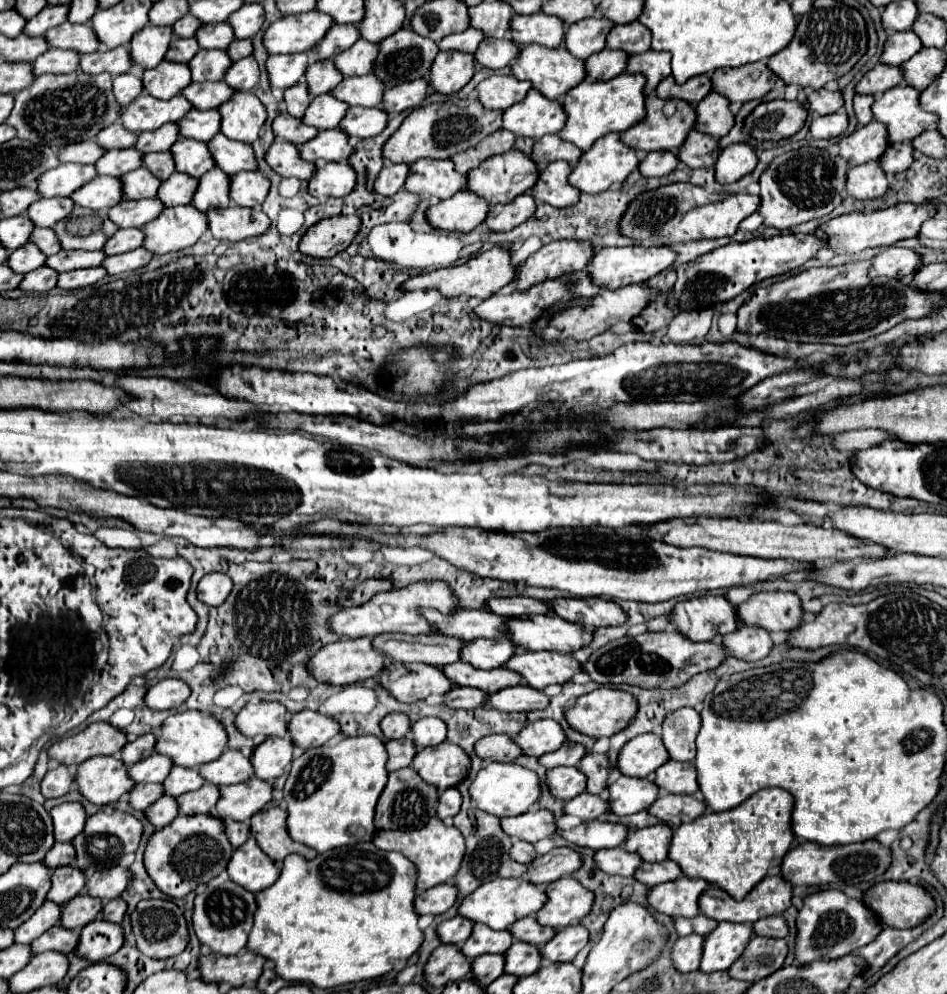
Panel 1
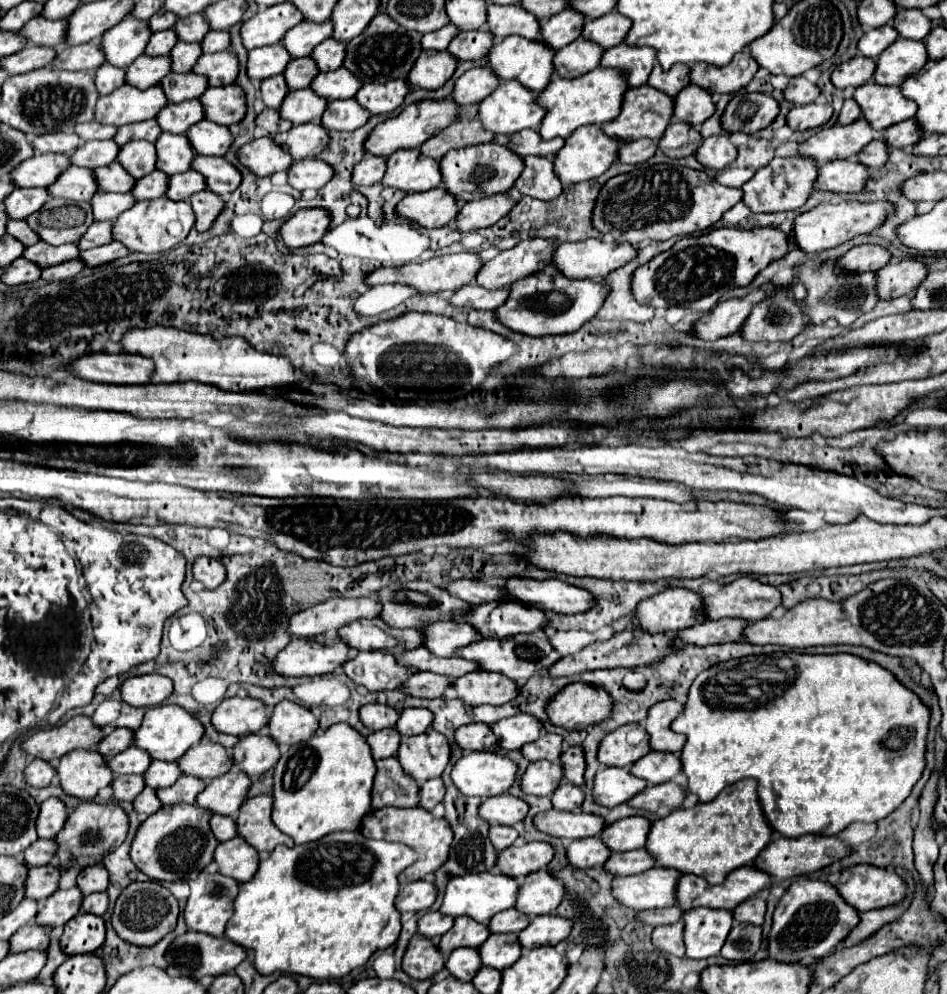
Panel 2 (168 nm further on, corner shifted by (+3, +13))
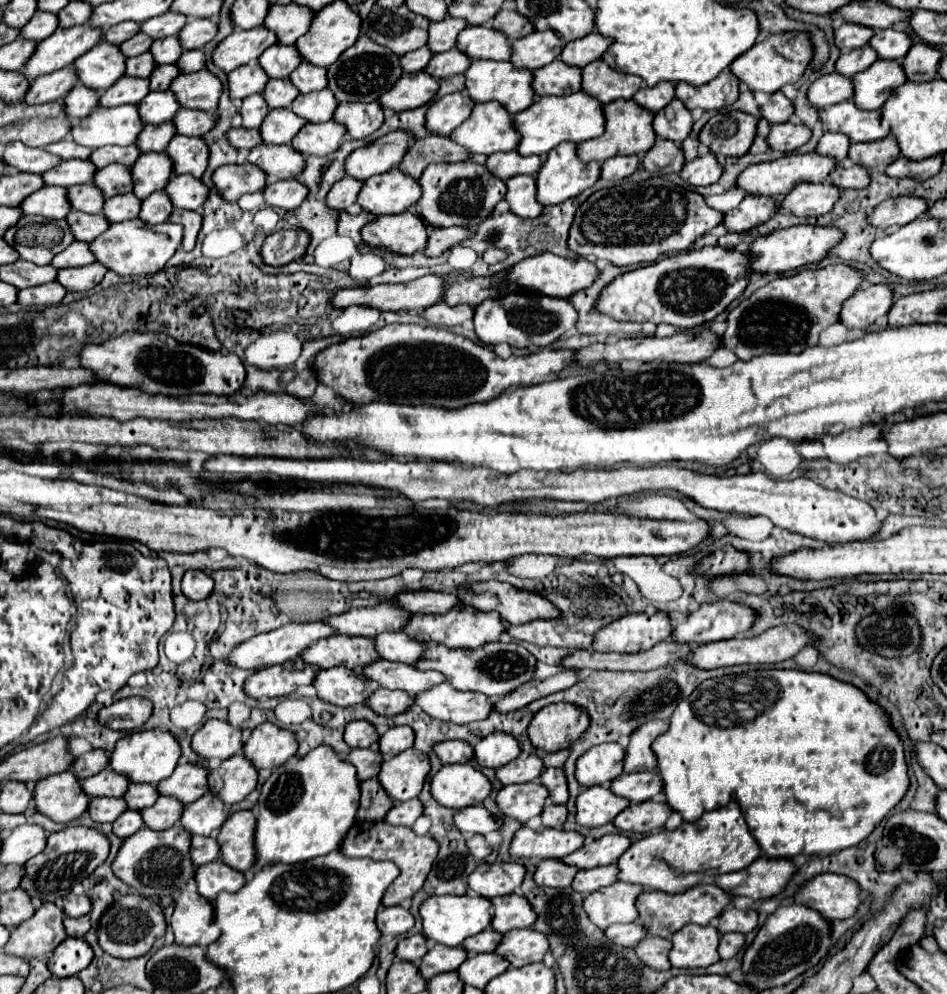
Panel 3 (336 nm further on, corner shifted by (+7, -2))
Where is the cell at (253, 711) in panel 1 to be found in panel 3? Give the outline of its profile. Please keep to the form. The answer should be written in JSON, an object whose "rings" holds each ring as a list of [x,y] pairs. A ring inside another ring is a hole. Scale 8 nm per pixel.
{"rings":[[[206,721],[190,741],[194,753],[208,761],[224,761],[242,751],[240,729],[234,729],[228,721]]]}

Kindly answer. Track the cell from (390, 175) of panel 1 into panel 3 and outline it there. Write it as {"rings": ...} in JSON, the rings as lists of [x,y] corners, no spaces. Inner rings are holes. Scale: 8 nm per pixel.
{"rings":[[[344,177],[338,183],[332,185],[332,189],[326,195],[326,207],[334,209],[334,211],[342,211],[346,207],[350,207],[356,201],[356,195],[360,191],[362,183],[352,179],[352,177]]]}

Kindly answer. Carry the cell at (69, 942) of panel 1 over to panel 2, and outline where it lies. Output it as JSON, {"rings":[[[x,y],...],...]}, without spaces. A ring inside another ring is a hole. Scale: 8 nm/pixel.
{"rings":[[[28,924],[20,928],[8,942],[10,952],[24,952],[24,950],[46,950],[50,944],[52,928],[40,928],[40,924]]]}

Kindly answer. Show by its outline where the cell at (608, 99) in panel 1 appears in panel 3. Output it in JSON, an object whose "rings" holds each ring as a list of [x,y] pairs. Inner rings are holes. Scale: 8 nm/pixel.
{"rings":[[[584,91],[562,95],[562,97],[540,97],[536,103],[532,103],[528,109],[516,113],[512,117],[512,123],[516,125],[516,131],[520,133],[520,143],[516,151],[520,155],[538,155],[544,157],[552,147],[572,141],[588,141],[596,135],[602,135],[604,131],[604,113],[602,103],[596,103],[596,99],[584,95]]]}

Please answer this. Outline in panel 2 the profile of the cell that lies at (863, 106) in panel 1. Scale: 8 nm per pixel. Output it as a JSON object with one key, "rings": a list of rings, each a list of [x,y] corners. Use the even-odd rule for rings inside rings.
{"rings":[[[846,98],[844,106],[842,106],[842,112],[838,116],[838,122],[840,124],[850,124],[850,122],[854,122],[858,118],[860,118],[860,108],[856,108],[856,102],[852,98]]]}

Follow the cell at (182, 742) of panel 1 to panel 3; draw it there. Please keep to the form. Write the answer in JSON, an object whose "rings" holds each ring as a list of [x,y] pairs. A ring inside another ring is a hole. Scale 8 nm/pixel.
{"rings":[[[148,729],[148,731],[134,731],[134,733],[118,739],[114,751],[110,753],[108,767],[114,773],[126,775],[130,779],[130,783],[150,783],[150,785],[156,785],[162,779],[172,775],[178,759],[180,759],[180,747],[178,747],[176,739],[168,731]]]}

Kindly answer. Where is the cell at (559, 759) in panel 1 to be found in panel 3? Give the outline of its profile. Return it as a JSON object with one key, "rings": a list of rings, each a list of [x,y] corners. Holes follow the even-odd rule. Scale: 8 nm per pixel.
{"rings":[[[528,755],[526,759],[518,757],[512,763],[506,763],[502,767],[498,767],[496,771],[496,779],[502,785],[512,785],[512,783],[528,783],[540,777],[540,773],[544,771],[544,763],[540,757],[536,755]]]}

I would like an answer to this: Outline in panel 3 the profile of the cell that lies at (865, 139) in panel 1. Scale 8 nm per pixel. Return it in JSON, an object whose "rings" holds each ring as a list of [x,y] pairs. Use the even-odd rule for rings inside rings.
{"rings":[[[816,151],[804,153],[804,155],[790,153],[790,155],[784,155],[776,161],[746,167],[738,175],[738,189],[742,189],[746,195],[764,195],[764,197],[770,197],[774,201],[776,199],[780,201],[780,197],[788,195],[788,191],[792,191],[792,187],[798,183],[822,183],[822,181],[826,181],[826,177],[830,175],[832,169],[834,169],[834,159],[822,157]]]}

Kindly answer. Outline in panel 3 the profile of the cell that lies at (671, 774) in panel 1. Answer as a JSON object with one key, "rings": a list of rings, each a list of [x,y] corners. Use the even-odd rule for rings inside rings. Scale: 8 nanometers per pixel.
{"rings":[[[622,773],[610,785],[612,793],[628,799],[630,803],[642,803],[662,791],[658,773]]]}

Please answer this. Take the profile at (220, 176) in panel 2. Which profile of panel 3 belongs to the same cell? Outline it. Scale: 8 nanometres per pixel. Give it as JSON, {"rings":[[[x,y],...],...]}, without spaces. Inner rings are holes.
{"rings":[[[172,175],[164,193],[170,203],[180,209],[200,209],[208,197],[206,185],[192,175]]]}

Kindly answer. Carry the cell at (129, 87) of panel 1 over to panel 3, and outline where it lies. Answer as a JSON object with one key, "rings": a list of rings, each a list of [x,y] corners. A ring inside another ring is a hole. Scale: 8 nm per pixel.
{"rings":[[[74,85],[72,91],[68,91],[68,95],[64,99],[64,107],[66,107],[64,113],[72,121],[84,119],[84,117],[88,117],[98,107],[98,99],[100,99],[98,91],[90,91],[88,87]]]}

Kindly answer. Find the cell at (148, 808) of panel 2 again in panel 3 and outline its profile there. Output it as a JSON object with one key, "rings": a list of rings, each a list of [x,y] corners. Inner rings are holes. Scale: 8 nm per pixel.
{"rings":[[[126,809],[126,811],[112,823],[112,831],[114,831],[120,839],[130,837],[130,835],[136,833],[140,827],[142,827],[142,817],[140,817],[138,811],[132,811],[132,809]]]}

